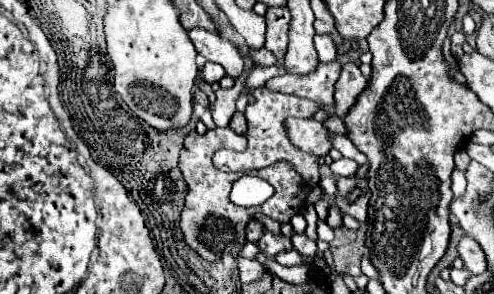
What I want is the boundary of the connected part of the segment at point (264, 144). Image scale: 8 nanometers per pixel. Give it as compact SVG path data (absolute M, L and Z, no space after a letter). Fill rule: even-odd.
M261 87L261 89L251 89L247 91L247 95L253 97L253 103L247 105L247 139L249 139L247 149L237 153L228 149L218 150L213 156L213 163L217 169L221 171L253 171L253 169L263 169L267 165L273 165L277 161L289 161L293 163L295 171L305 179L307 185L315 187L319 183L319 165L317 165L317 157L305 151L299 151L289 139L287 139L287 131L285 131L285 119L287 117L303 117L303 119L311 119L321 107L319 103L311 101L311 99L303 99L303 97L295 97L295 95L285 95L285 93L275 93L269 87Z

